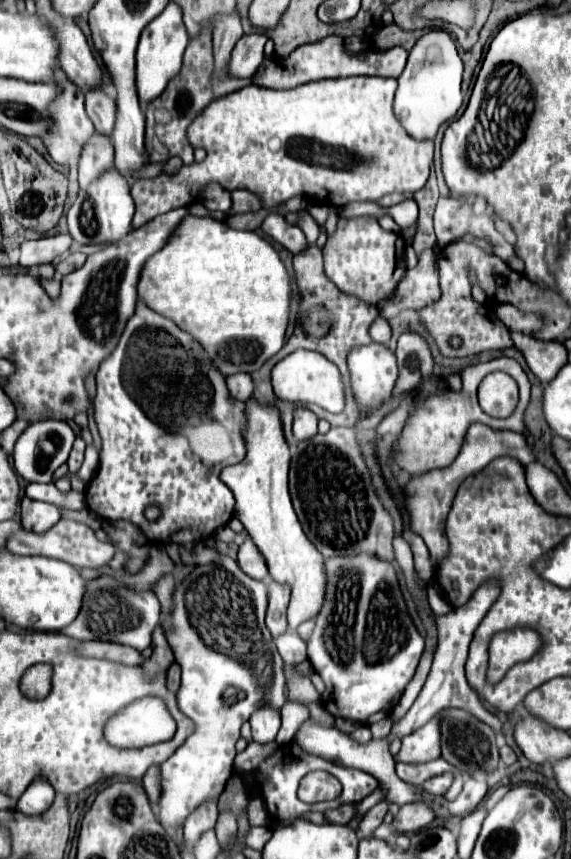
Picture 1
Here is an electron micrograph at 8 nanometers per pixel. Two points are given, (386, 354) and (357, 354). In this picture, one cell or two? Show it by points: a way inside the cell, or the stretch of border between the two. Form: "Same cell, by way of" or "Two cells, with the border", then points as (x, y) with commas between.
Same cell, by way of (382, 360)

